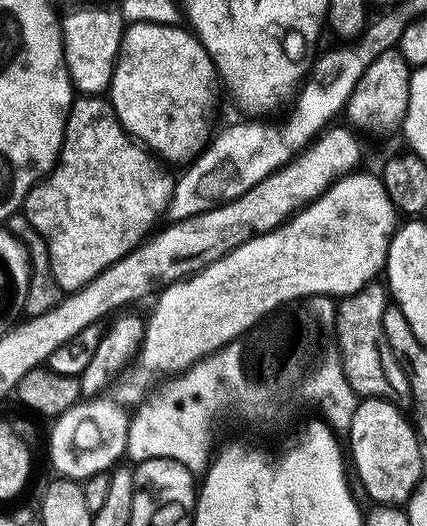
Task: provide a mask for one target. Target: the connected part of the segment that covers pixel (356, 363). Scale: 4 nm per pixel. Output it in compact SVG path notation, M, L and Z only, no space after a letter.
M371 291L355 292L338 301L333 329L334 335L339 335L337 355L345 370L349 386L358 396L376 396L406 409L411 402L411 387L407 381L407 373L383 339L383 296L379 292Z

